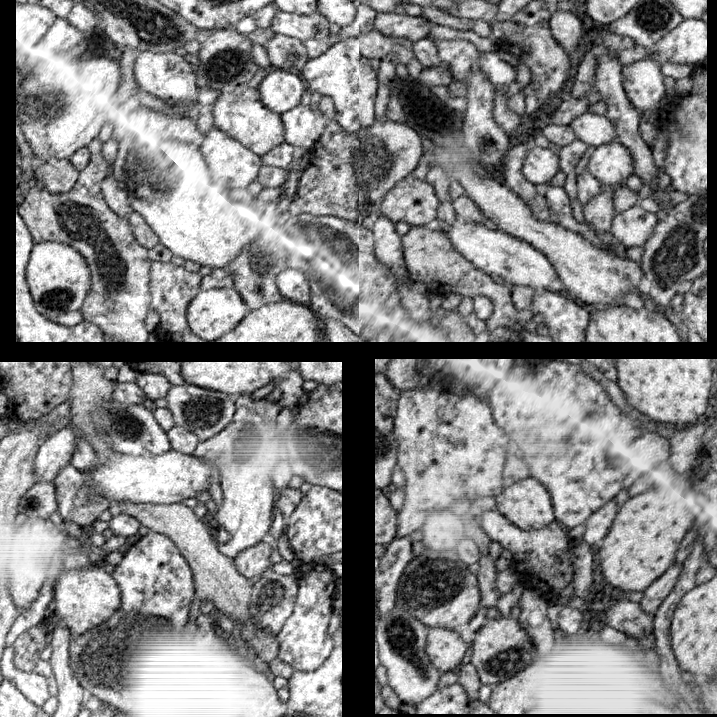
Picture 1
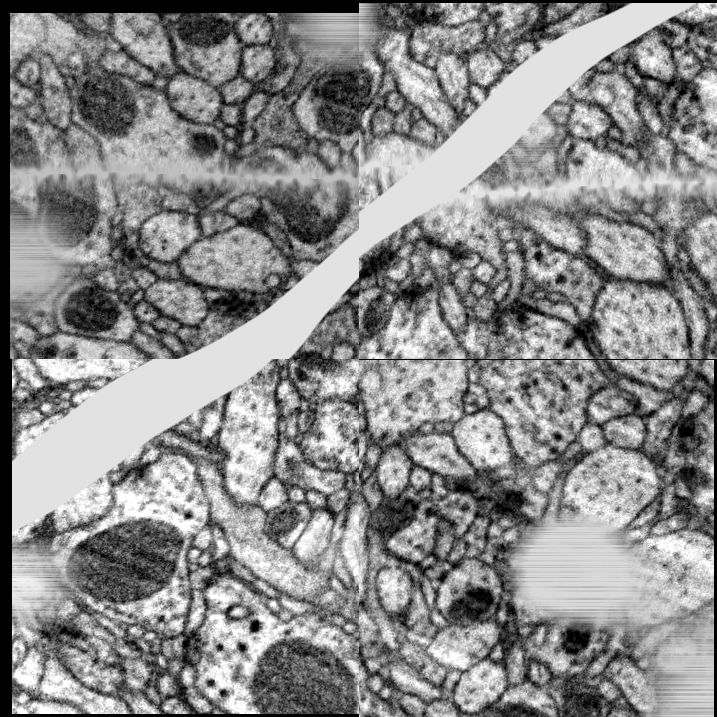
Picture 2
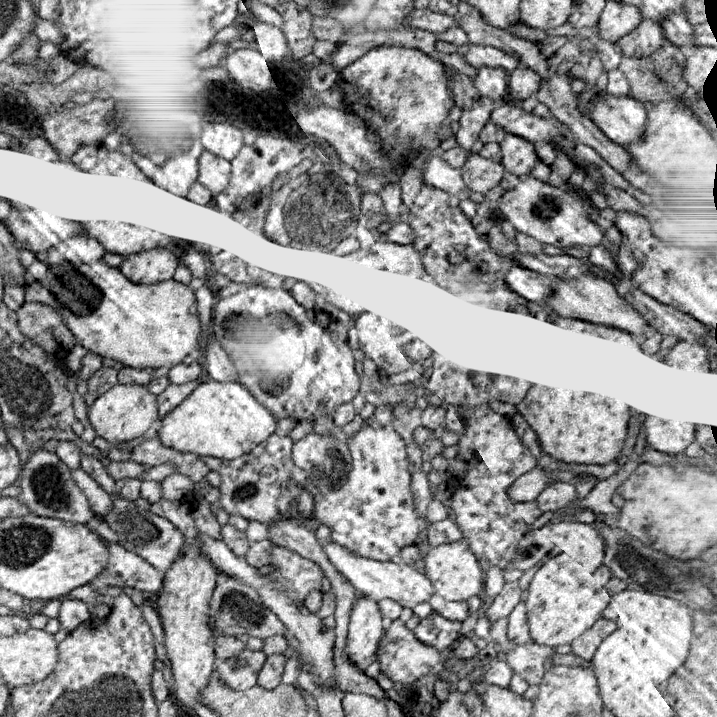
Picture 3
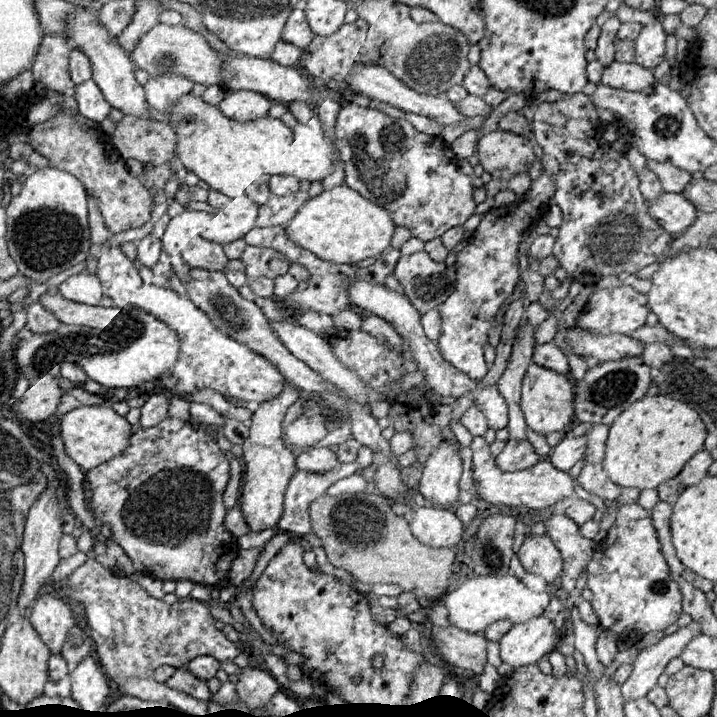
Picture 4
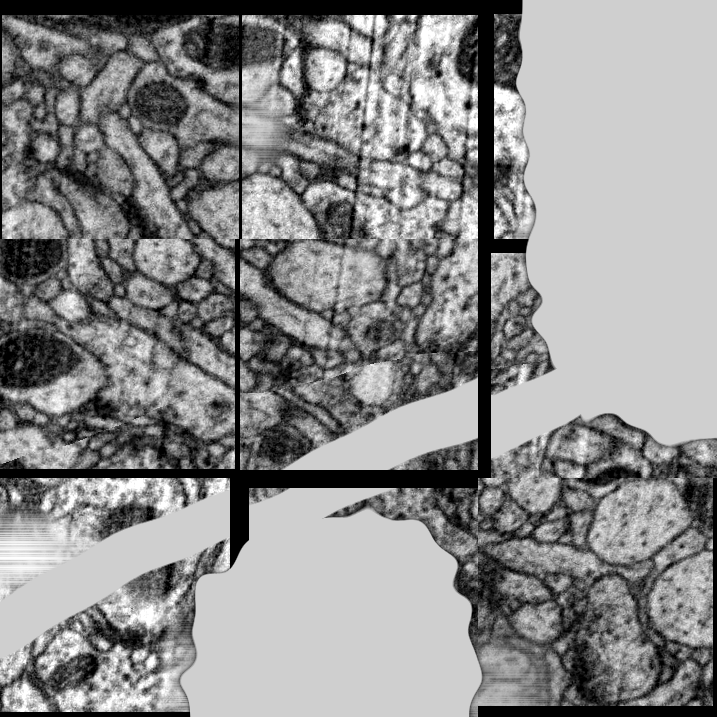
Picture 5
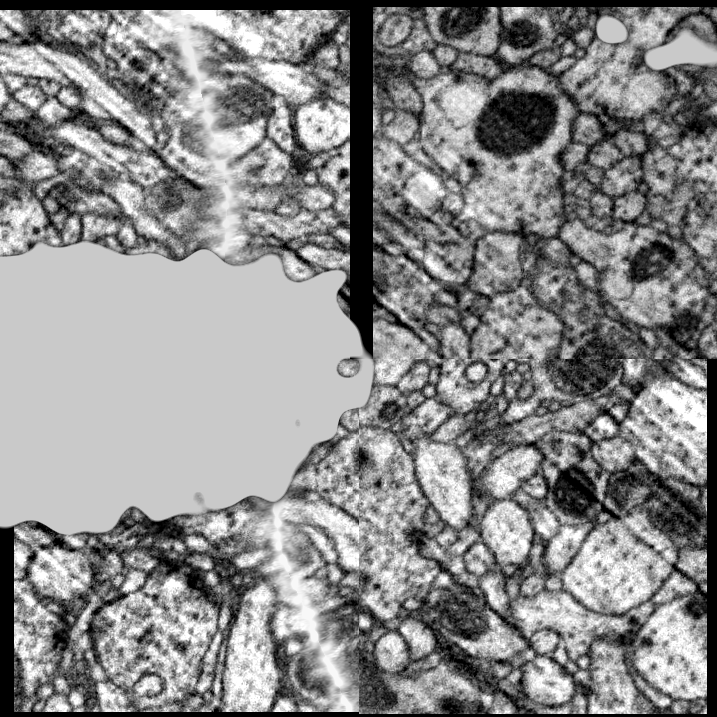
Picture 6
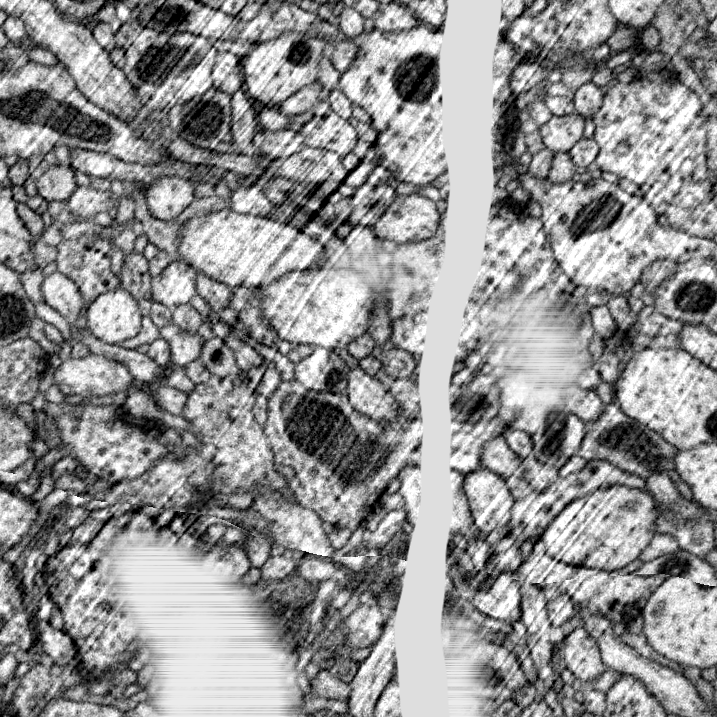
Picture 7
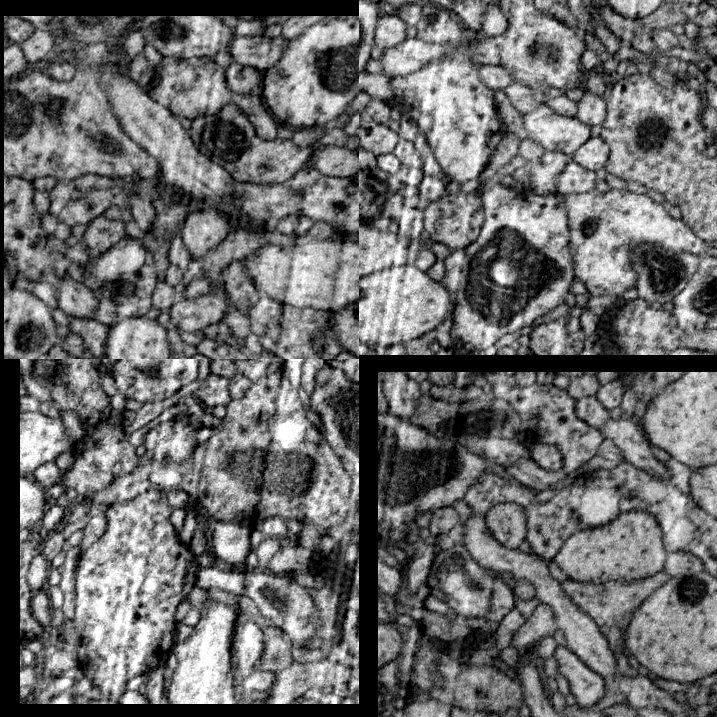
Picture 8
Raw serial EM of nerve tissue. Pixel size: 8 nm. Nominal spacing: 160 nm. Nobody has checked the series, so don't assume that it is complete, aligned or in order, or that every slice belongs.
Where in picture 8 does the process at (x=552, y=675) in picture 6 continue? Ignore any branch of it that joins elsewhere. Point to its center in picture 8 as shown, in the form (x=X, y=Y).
(x=587, y=687)

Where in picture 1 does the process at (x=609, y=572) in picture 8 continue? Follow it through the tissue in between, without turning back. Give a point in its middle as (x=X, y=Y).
(x=644, y=541)

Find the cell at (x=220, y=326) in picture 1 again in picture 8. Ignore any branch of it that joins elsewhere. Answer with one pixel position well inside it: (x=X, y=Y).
(x=137, y=343)

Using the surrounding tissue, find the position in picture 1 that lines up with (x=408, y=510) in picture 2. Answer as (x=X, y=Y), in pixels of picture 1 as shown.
(x=453, y=579)

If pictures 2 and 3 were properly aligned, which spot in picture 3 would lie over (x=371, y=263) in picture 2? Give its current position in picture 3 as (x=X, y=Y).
(x=320, y=397)

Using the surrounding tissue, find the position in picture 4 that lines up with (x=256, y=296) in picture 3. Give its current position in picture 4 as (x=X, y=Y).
(x=373, y=115)

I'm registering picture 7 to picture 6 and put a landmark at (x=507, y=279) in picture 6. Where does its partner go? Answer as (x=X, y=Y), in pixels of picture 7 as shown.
(x=420, y=227)

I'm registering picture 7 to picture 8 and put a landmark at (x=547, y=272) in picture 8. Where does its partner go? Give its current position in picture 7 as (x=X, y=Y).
(x=542, y=274)

